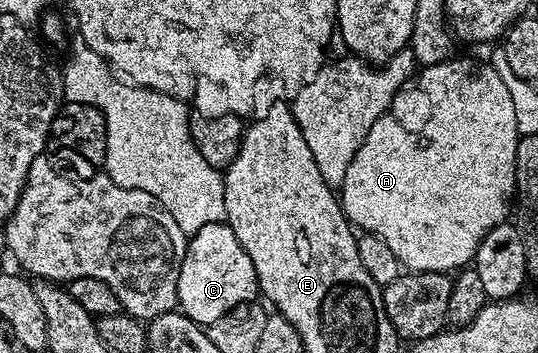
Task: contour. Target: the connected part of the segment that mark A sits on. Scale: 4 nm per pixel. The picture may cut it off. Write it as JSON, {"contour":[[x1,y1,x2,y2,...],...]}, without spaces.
{"contour":[[456,56,446,62,425,66,413,74,401,90,396,91,394,100,388,105,388,110,376,121,374,128,370,128,362,148,358,148,350,168,347,169,344,183,339,189,340,207,344,209,344,215,357,231,370,234,373,238,381,238,386,248,394,252,394,256,405,271,422,273,459,271,475,259,478,244,486,234,499,222,509,217,516,192,516,149,521,137,510,88,506,88,495,65,487,66,484,62,471,62,468,58]]}

